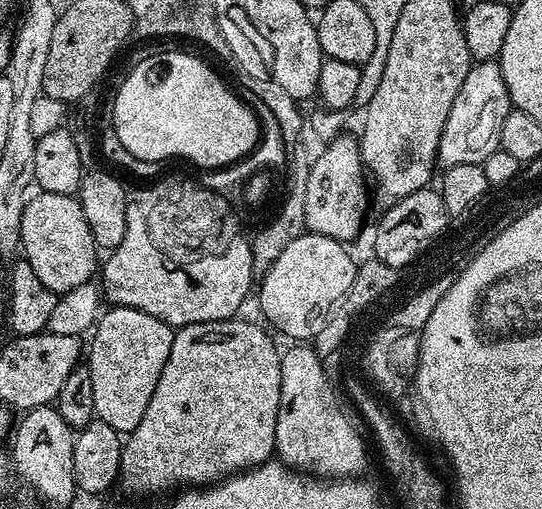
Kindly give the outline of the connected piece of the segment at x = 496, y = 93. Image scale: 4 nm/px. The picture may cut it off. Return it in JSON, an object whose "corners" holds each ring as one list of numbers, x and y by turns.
{"corners":[[500,61,473,62,467,72,467,80,463,80,463,88,459,88,459,96,455,96,455,104,451,104,451,113,443,128,437,149,438,167,483,164,491,152,501,149,503,120,507,120,512,109,514,104,507,92]]}

